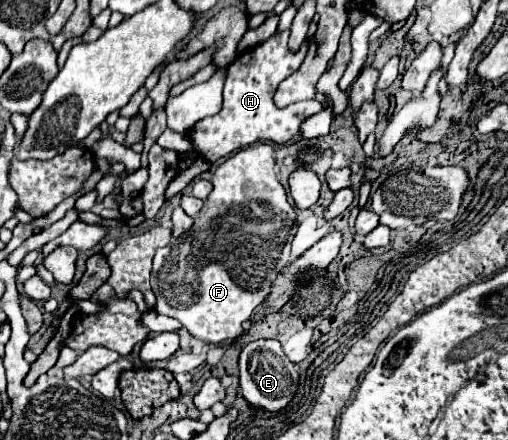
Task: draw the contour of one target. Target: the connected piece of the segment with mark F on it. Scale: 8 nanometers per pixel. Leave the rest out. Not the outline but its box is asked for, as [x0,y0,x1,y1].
[151,143,289,345]

